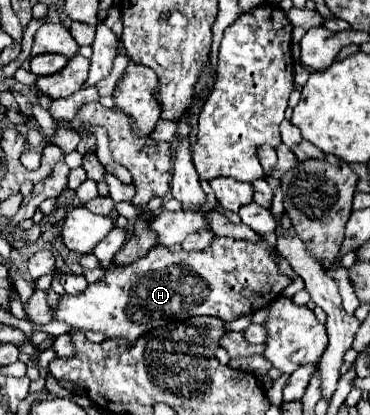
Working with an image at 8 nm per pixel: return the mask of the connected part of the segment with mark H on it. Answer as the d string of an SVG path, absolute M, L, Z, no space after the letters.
M215 237L213 247L207 247L205 251L183 251L179 245L175 247L155 245L143 259L121 269L111 267L101 281L91 283L83 293L61 295L59 305L51 309L53 319L65 321L67 325L79 331L91 329L105 333L105 337L109 339L127 339L127 341L135 341L145 331L153 329L155 323L177 321L181 311L189 311L189 317L209 315L221 321L235 321L243 315L251 315L261 307L267 307L293 281L293 277L279 273L279 265L273 253L275 249L265 241L231 239L231 237Z

